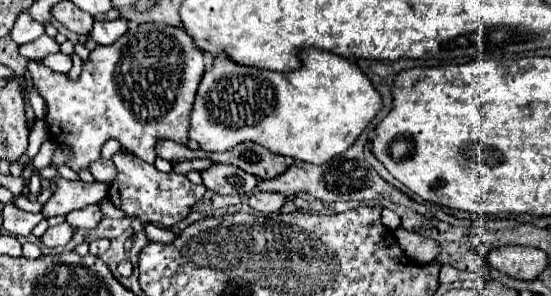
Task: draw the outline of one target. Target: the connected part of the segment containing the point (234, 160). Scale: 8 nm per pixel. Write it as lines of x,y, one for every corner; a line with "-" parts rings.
239,144
235,148
231,148
231,152
223,152
223,154
211,154
207,156
213,162
221,162
221,164
233,164
239,166
241,170
257,176
259,180
271,180
277,178
279,174
283,174
289,164
293,162
291,158
267,152
265,148
261,148
259,144

